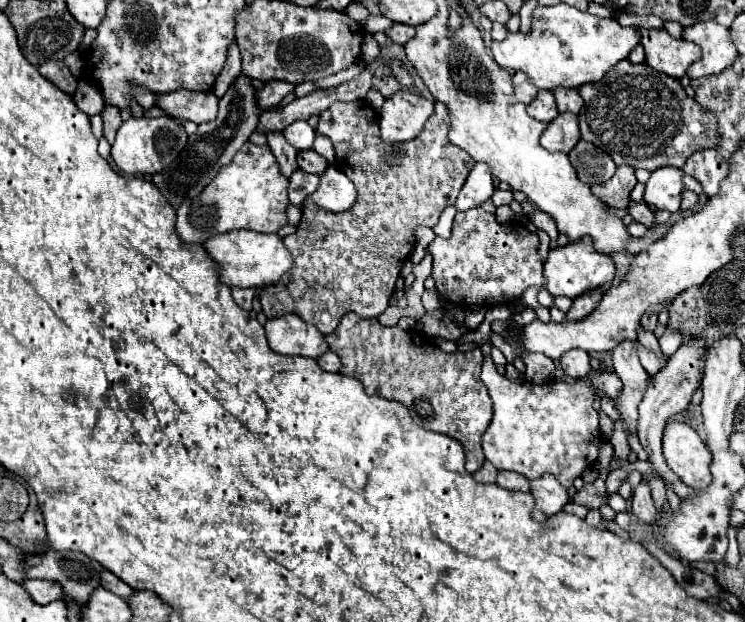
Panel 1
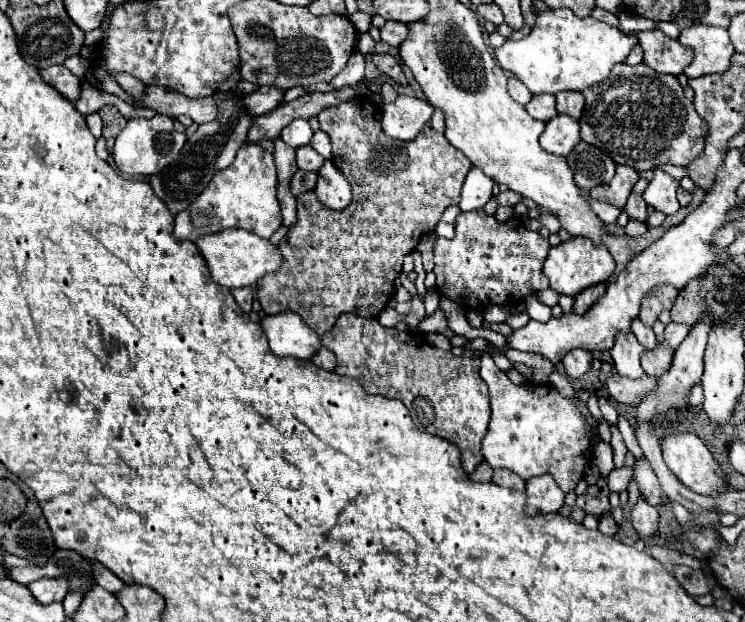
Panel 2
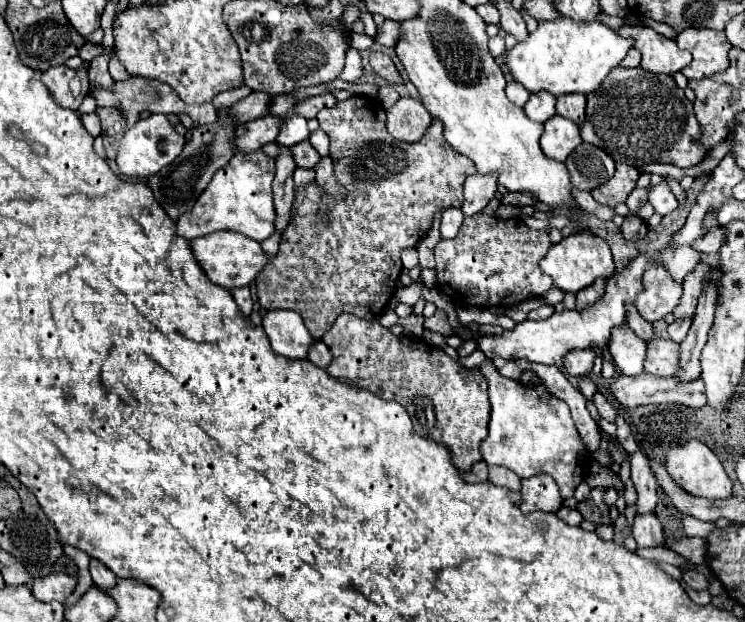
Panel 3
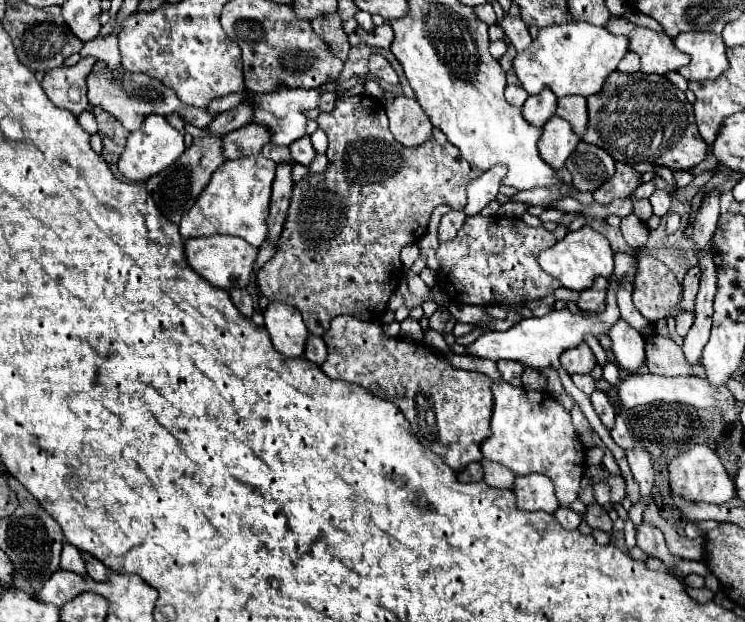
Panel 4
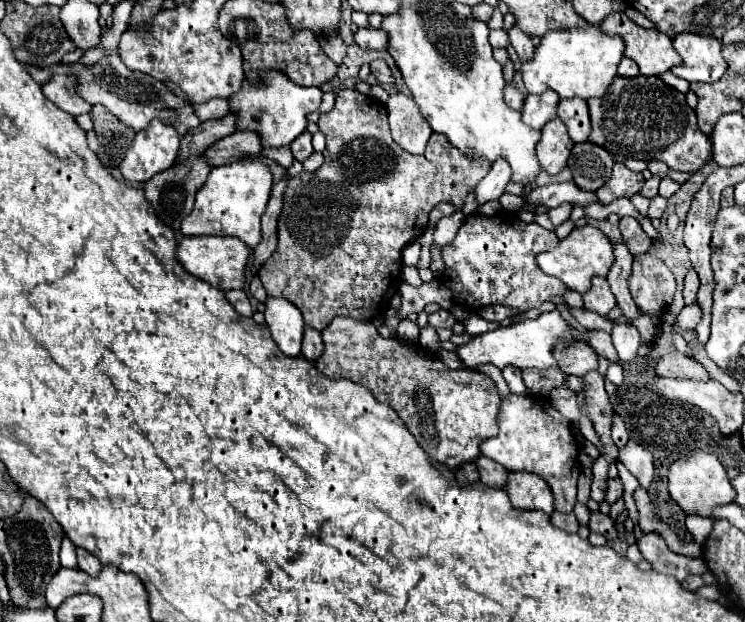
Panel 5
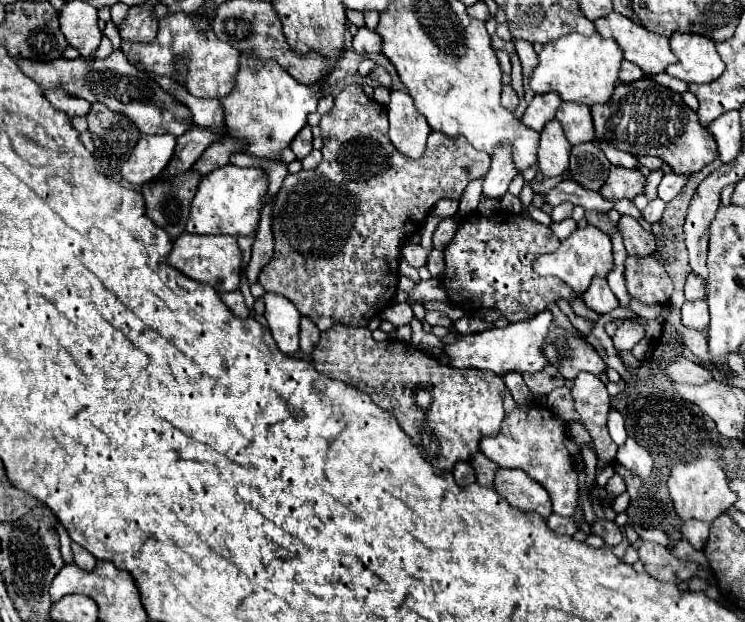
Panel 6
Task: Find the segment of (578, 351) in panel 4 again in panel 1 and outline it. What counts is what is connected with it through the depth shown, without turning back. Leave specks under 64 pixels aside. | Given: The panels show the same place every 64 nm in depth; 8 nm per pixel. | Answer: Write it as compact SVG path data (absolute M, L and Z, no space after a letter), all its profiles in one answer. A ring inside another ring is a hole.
M570 350L560 358L560 366L570 378L584 378L590 372L590 356L584 350Z

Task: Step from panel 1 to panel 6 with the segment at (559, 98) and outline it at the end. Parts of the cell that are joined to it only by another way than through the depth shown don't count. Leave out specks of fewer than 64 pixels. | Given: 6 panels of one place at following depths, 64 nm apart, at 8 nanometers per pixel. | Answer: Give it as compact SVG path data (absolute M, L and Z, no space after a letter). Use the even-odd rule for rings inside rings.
M562 102L556 120L562 124L562 130L570 144L582 144L594 140L594 126L588 106Z

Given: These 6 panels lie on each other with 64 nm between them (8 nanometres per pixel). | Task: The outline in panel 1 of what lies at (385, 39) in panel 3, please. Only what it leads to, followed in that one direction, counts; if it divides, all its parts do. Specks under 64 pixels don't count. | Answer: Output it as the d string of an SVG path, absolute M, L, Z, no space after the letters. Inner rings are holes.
M392 24L392 28L384 30L384 34L396 44L406 44L414 36L414 32L416 30L412 26L406 26L406 24Z

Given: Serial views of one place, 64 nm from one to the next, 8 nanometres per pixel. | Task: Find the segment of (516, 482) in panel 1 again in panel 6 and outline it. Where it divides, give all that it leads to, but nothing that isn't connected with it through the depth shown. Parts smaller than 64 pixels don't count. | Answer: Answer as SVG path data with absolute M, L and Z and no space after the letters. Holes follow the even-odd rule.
M476 452L472 458L470 458L470 464L476 472L476 482L482 484L482 486L494 486L494 474L498 470L498 466L488 460L482 452Z

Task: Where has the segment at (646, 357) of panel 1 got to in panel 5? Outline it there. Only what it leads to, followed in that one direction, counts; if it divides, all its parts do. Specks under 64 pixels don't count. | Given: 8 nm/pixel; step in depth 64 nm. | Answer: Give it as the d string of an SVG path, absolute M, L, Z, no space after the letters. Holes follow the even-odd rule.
M670 352L664 358L658 360L656 364L656 374L658 376L668 376L668 378L688 378L688 380L702 380L708 382L710 376L698 364L696 360L680 354L680 352Z

